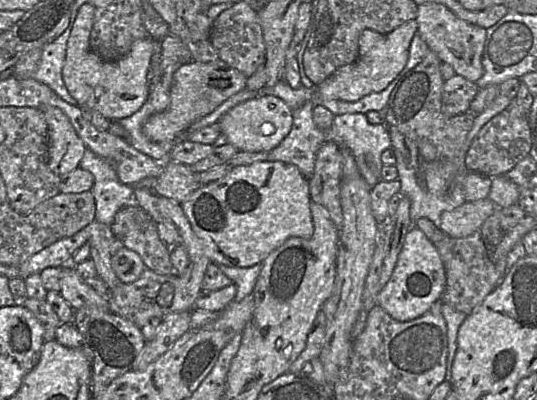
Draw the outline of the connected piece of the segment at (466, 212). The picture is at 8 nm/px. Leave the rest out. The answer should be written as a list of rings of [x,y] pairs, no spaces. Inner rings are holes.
[[[488,198],[465,202],[441,214],[440,229],[452,238],[465,238],[477,231],[495,212],[495,204]]]

